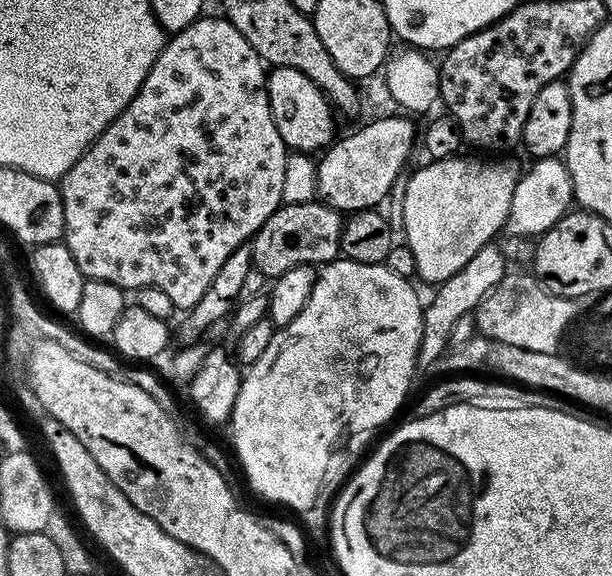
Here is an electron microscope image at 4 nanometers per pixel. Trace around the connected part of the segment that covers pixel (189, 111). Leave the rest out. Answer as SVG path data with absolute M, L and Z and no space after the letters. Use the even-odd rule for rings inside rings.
M201 17L186 25L186 29L175 32L165 42L158 61L154 61L146 81L142 81L130 105L118 113L113 123L88 146L88 152L59 180L64 206L62 242L70 249L70 253L74 253L74 261L78 261L78 269L82 269L85 280L110 281L110 285L118 285L132 293L141 291L143 287L162 289L162 293L169 295L177 309L189 309L202 299L226 259L239 246L247 244L260 226L284 203L286 161L289 154L268 104L268 71L264 60L254 45L250 45L250 41L246 41L246 37L234 29L229 19Z

